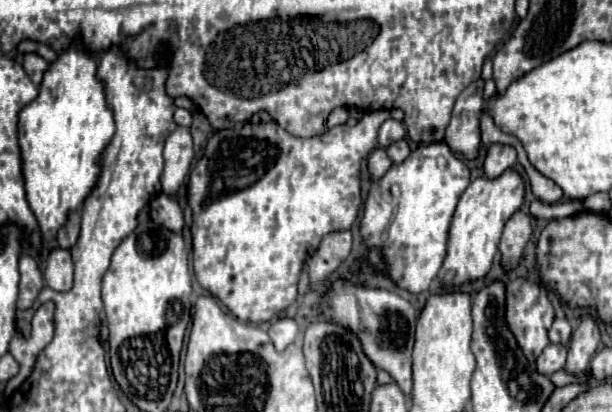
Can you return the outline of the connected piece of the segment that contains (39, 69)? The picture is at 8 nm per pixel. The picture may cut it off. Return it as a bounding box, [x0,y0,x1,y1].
[24,54,50,86]

